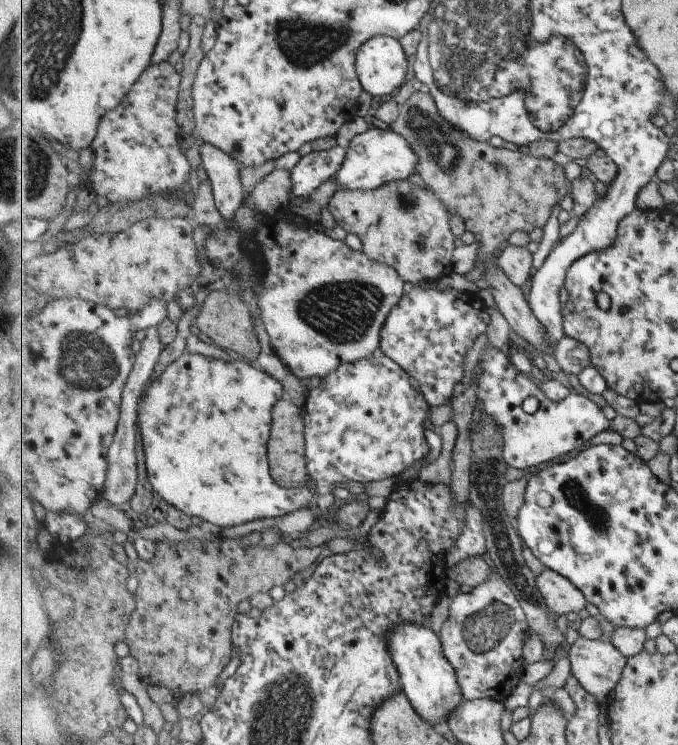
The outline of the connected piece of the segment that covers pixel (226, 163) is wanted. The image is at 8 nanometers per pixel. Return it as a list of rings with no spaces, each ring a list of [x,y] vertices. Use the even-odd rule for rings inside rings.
[[[203,142],[198,152],[221,214],[226,220],[233,220],[237,209],[247,198],[240,175],[243,166],[236,158],[211,143]]]

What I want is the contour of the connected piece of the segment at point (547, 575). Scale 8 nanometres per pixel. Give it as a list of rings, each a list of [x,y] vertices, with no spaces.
[[[550,568],[538,575],[536,583],[553,615],[574,617],[587,606],[586,594],[571,579]]]

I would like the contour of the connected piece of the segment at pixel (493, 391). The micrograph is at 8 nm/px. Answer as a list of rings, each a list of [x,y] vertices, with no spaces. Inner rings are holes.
[[[488,348],[480,353],[479,364],[480,373],[478,374],[478,402],[482,407],[485,417],[494,419],[495,424],[504,430],[504,448],[503,455],[508,466],[525,471],[537,468],[539,465],[545,465],[550,460],[555,460],[567,452],[578,450],[583,442],[591,440],[603,430],[609,430],[610,420],[603,414],[601,407],[597,406],[593,400],[581,393],[572,392],[564,401],[552,401],[543,390],[535,388],[535,382],[531,382],[525,373],[519,372],[516,366],[511,364],[511,358],[508,352],[502,348]],[[534,396],[539,400],[539,407],[535,413],[528,414],[523,410],[525,398]]]

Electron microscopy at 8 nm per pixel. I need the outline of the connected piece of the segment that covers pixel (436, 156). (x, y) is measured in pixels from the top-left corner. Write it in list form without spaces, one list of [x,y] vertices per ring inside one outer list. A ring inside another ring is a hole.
[[[425,88],[415,91],[411,97],[400,105],[399,112],[399,118],[392,124],[391,129],[402,134],[408,140],[408,143],[420,154],[420,164],[417,174],[419,174],[420,178],[427,184],[429,190],[434,191],[434,193],[438,195],[438,198],[446,206],[447,210],[452,214],[457,214],[463,220],[465,228],[475,233],[477,242],[480,244],[480,253],[477,254],[477,258],[475,258],[475,266],[473,266],[467,274],[464,274],[464,277],[472,283],[484,277],[484,266],[486,262],[497,258],[499,252],[507,245],[509,236],[511,236],[515,230],[522,230],[528,233],[537,227],[542,228],[545,226],[547,220],[549,220],[551,214],[553,214],[553,208],[555,208],[555,206],[563,200],[563,196],[569,194],[571,188],[573,188],[573,184],[571,184],[571,181],[567,180],[567,176],[565,176],[565,168],[563,165],[555,164],[552,159],[538,157],[531,152],[524,154],[523,152],[508,150],[504,147],[496,148],[495,146],[491,146],[491,142],[476,141],[475,138],[471,138],[467,133],[464,133],[463,130],[457,130],[446,118],[443,118],[443,115],[439,112],[438,103],[435,102],[434,96]]]

